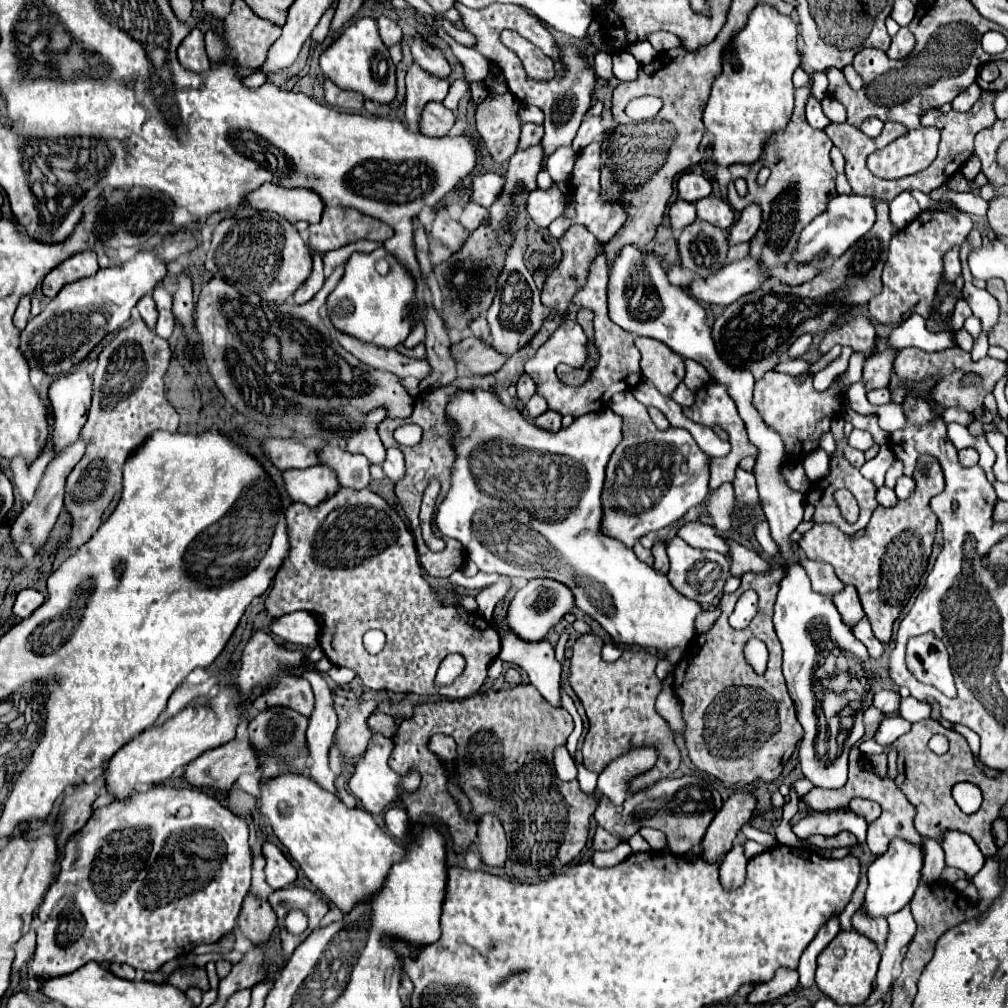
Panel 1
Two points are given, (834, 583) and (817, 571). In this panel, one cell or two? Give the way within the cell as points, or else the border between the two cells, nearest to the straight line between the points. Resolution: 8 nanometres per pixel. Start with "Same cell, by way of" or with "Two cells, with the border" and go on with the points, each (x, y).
Same cell, by way of (820, 583)

